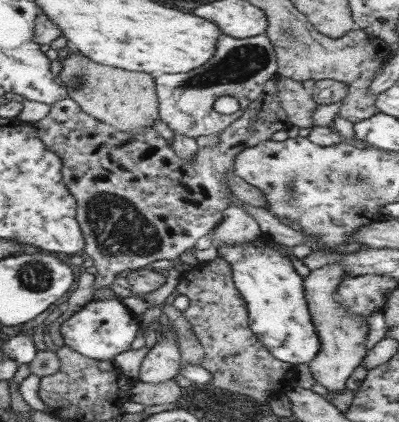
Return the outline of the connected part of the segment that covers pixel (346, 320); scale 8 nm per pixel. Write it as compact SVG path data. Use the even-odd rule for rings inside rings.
M328 264L324 267L310 271L304 279L304 301L319 337L319 351L314 359L308 363L313 380L325 387L328 391L341 391L344 381L351 372L358 367L362 357L366 354L365 341L369 333L368 325L363 316L351 316L339 309L340 296L338 285L341 283L343 272L338 264Z

